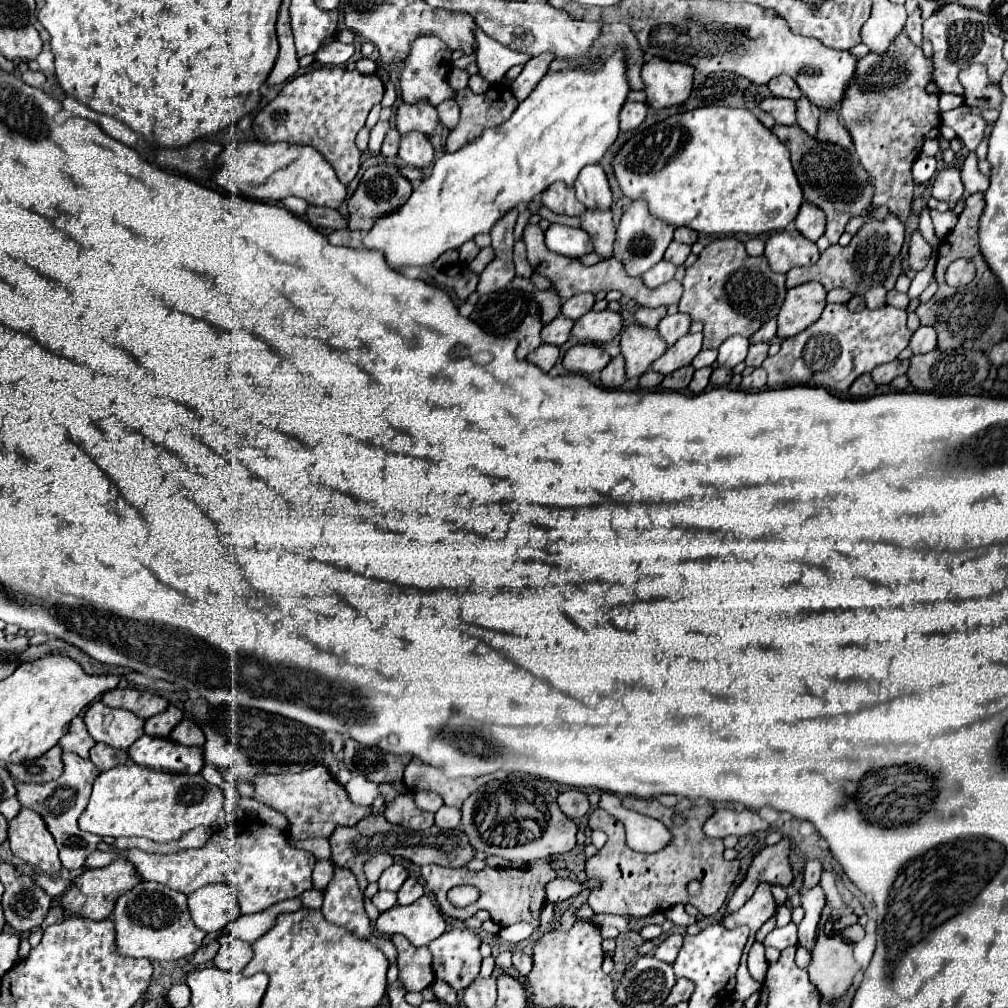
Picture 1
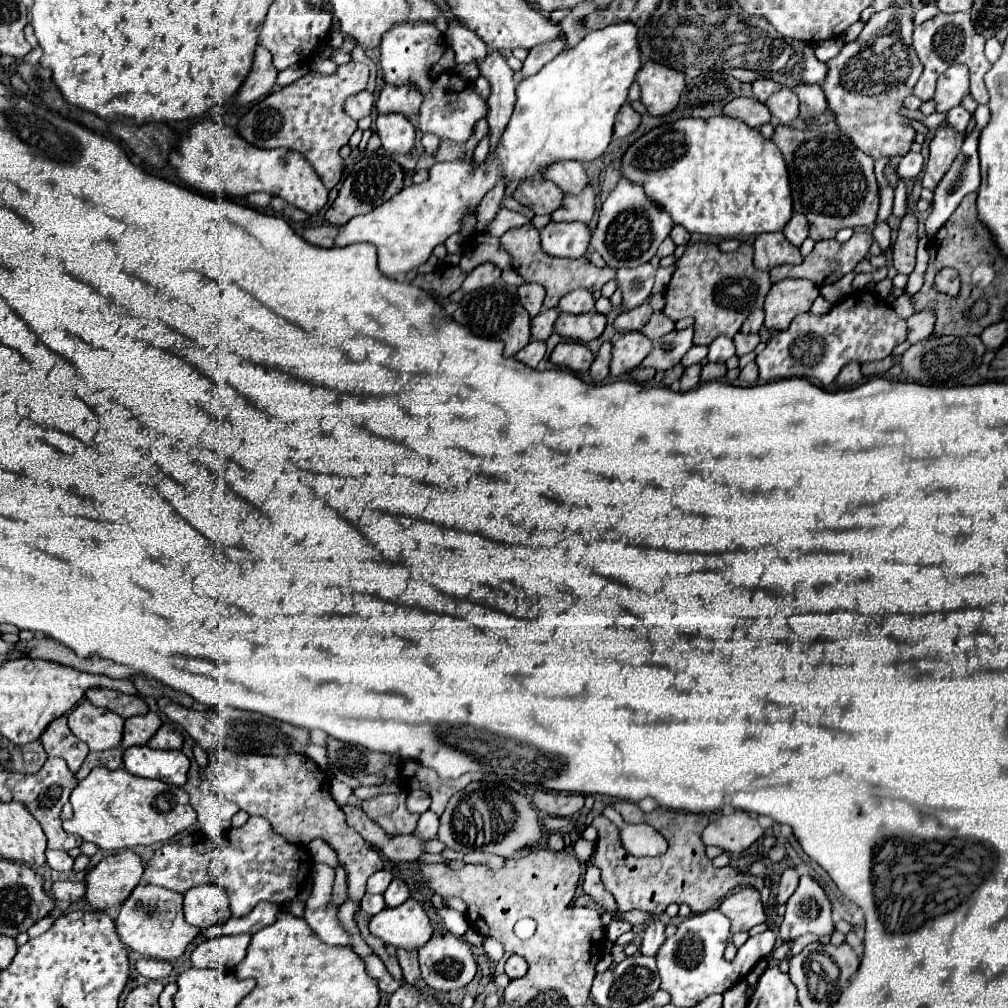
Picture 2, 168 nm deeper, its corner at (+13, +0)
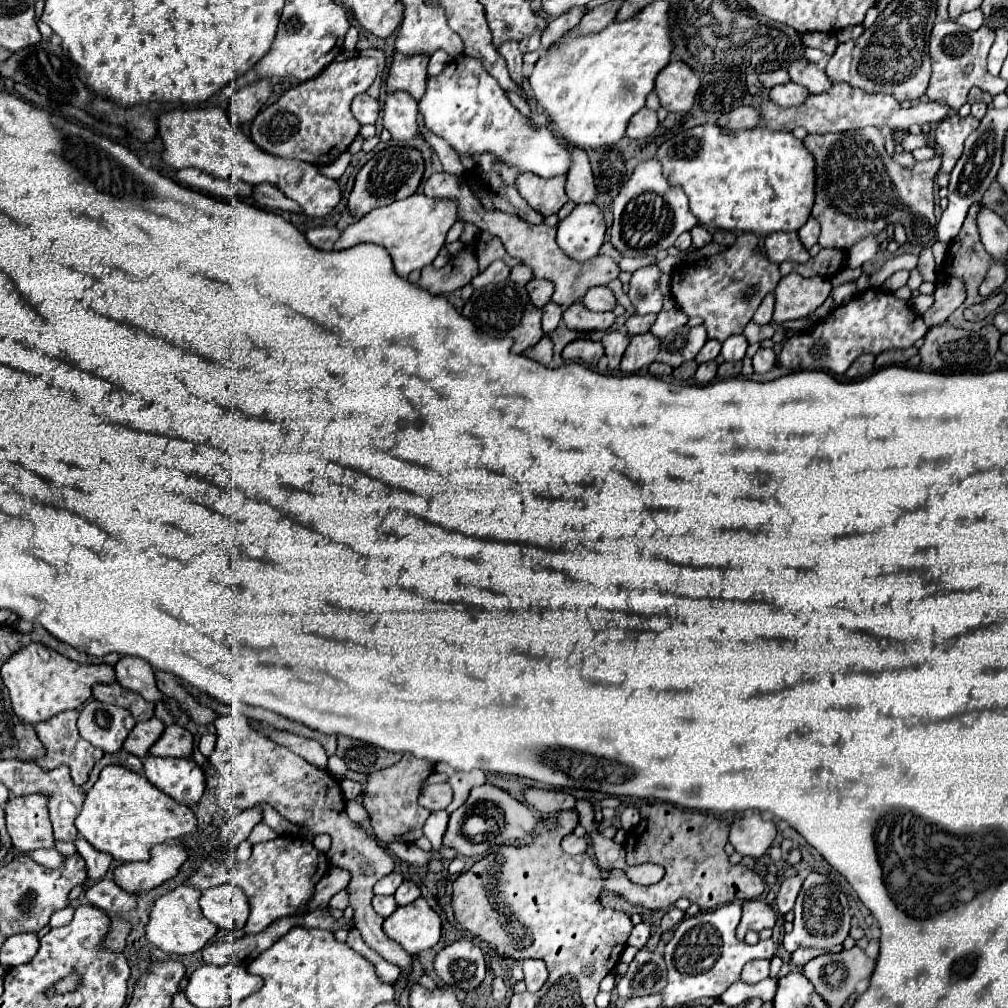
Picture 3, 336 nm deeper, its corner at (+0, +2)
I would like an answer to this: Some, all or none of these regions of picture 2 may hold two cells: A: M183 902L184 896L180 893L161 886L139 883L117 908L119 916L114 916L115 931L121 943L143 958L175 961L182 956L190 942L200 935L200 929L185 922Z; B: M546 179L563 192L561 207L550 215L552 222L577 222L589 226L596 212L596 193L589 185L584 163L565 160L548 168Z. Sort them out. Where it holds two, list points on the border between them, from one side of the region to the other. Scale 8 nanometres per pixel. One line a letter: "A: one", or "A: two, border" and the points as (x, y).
A: one
B: two, border (588, 184), (577, 195), (564, 195)

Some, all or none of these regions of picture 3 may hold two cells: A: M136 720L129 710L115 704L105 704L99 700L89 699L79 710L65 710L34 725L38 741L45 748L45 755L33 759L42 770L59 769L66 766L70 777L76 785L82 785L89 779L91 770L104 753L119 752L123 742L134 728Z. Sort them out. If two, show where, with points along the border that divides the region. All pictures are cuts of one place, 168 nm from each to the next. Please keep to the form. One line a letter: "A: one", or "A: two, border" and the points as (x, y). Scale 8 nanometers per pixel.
A: two, border (79, 710), (76, 720), (78, 732), (104, 752)

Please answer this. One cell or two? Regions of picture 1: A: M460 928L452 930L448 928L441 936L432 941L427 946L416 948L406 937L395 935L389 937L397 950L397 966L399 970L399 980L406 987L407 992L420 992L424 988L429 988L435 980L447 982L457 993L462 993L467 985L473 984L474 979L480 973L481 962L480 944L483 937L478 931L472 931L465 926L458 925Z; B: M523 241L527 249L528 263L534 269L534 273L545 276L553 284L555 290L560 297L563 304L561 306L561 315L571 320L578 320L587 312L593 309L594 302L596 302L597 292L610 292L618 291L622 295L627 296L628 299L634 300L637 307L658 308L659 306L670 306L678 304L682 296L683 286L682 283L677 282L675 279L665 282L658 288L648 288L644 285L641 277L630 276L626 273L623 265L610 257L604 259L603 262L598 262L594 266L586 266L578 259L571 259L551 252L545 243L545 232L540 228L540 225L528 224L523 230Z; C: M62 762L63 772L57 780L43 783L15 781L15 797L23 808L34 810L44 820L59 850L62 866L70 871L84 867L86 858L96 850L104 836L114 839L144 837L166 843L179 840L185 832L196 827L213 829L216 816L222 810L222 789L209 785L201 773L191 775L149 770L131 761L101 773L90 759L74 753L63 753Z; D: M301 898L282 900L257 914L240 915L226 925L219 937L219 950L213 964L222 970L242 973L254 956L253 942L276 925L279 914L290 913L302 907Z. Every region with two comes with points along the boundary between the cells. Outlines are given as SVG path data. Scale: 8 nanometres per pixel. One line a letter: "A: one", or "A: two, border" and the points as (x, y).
A: two, border (427, 947), (432, 956), (432, 970), (435, 977)
B: two, border (594, 295), (590, 291), (585, 291), (575, 293), (563, 301)
C: two, border (101, 773), (93, 781), (87, 804), (77, 820), (78, 826), (81, 829), (101, 837)
D: two, border (222, 934), (231, 934), (252, 943)

